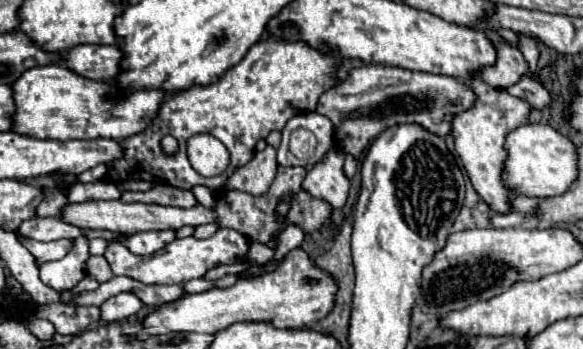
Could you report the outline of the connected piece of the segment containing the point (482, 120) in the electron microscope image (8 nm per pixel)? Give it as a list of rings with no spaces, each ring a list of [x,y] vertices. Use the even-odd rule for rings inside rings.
[[[477,75],[465,81],[465,85],[477,95],[473,107],[453,115],[451,119],[451,135],[455,141],[455,151],[459,153],[459,159],[463,161],[463,167],[475,187],[475,191],[485,199],[495,211],[505,213],[509,209],[507,197],[511,197],[511,189],[501,181],[501,165],[505,163],[505,133],[509,129],[517,129],[517,125],[527,125],[529,109],[531,105],[525,99],[511,97],[503,89],[493,89],[491,85],[485,85]]]

